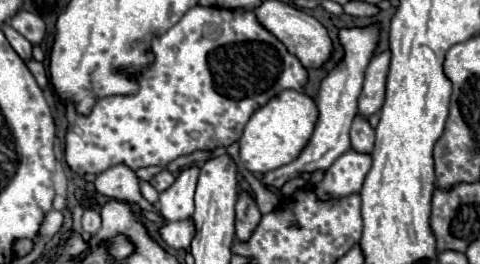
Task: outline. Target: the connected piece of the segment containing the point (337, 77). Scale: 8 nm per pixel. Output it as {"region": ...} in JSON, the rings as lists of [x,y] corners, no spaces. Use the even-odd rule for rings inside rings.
{"region":[[[377,22],[363,26],[363,28],[341,28],[339,30],[339,42],[343,46],[343,58],[337,62],[337,66],[333,70],[329,70],[329,74],[323,78],[319,94],[317,94],[317,106],[319,106],[319,120],[315,126],[315,132],[309,140],[309,144],[305,146],[305,150],[301,152],[301,156],[287,164],[281,166],[269,174],[265,174],[263,184],[271,184],[275,188],[281,188],[287,180],[299,176],[301,172],[313,172],[313,170],[327,170],[343,152],[347,152],[351,148],[349,144],[349,128],[351,122],[357,114],[357,100],[363,88],[363,78],[365,78],[365,68],[371,62],[377,46],[379,46],[379,34],[381,28]]]}

